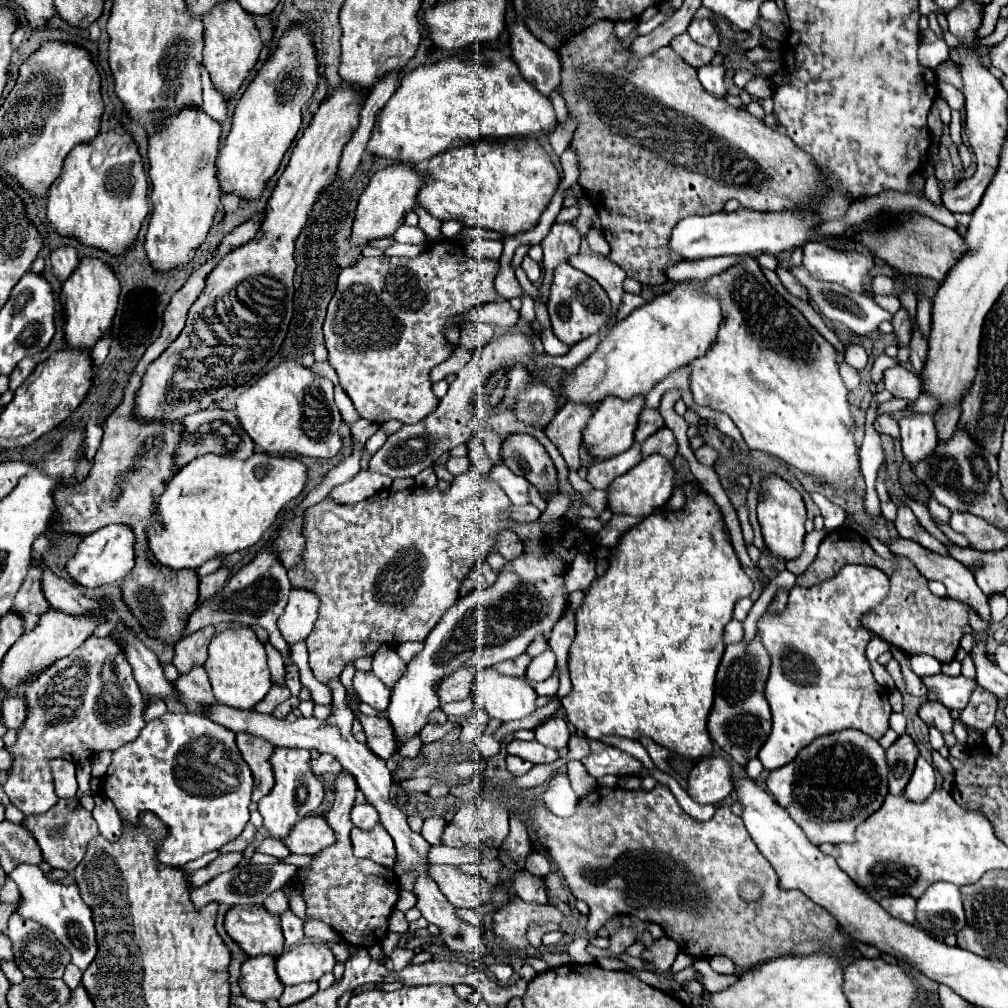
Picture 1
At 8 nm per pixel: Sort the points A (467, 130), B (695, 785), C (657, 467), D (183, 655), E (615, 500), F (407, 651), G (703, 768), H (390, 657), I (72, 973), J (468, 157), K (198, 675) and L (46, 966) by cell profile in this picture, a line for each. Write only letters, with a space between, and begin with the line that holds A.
A
B G
C E
D
F
H
I
J
K
L

